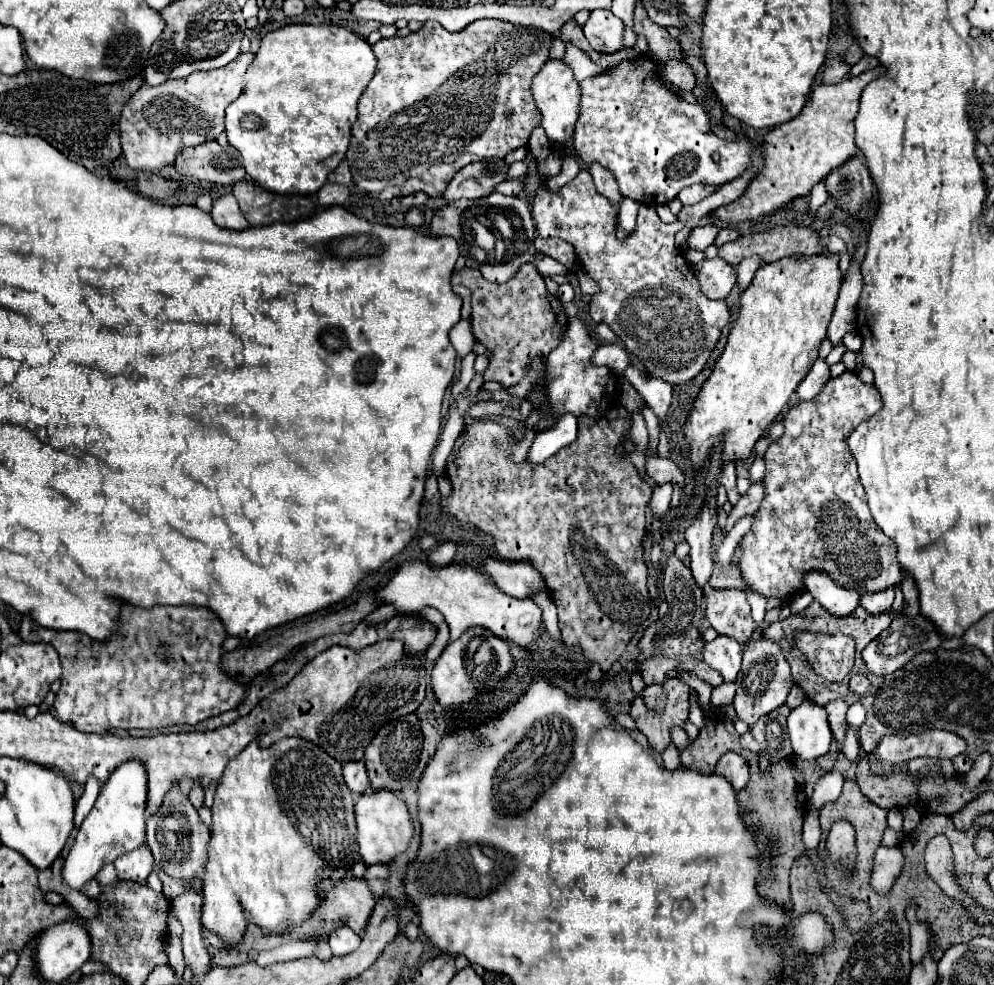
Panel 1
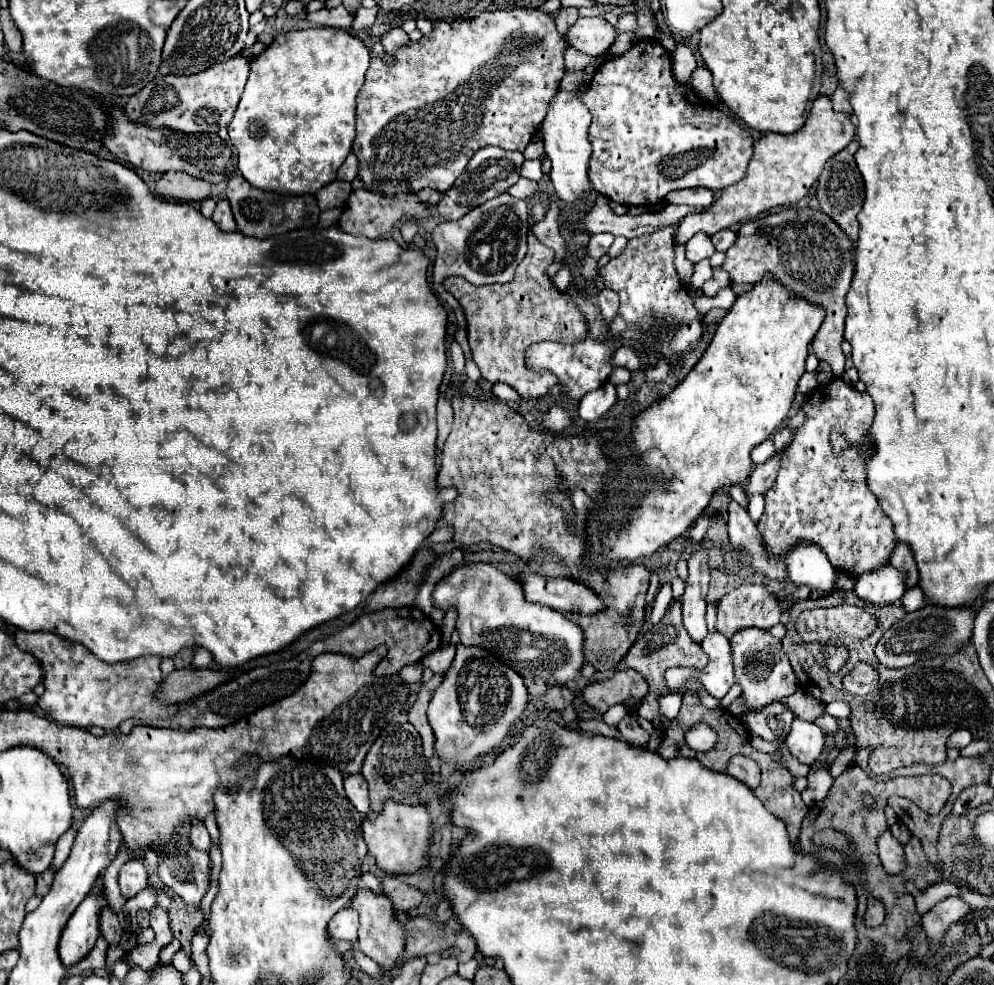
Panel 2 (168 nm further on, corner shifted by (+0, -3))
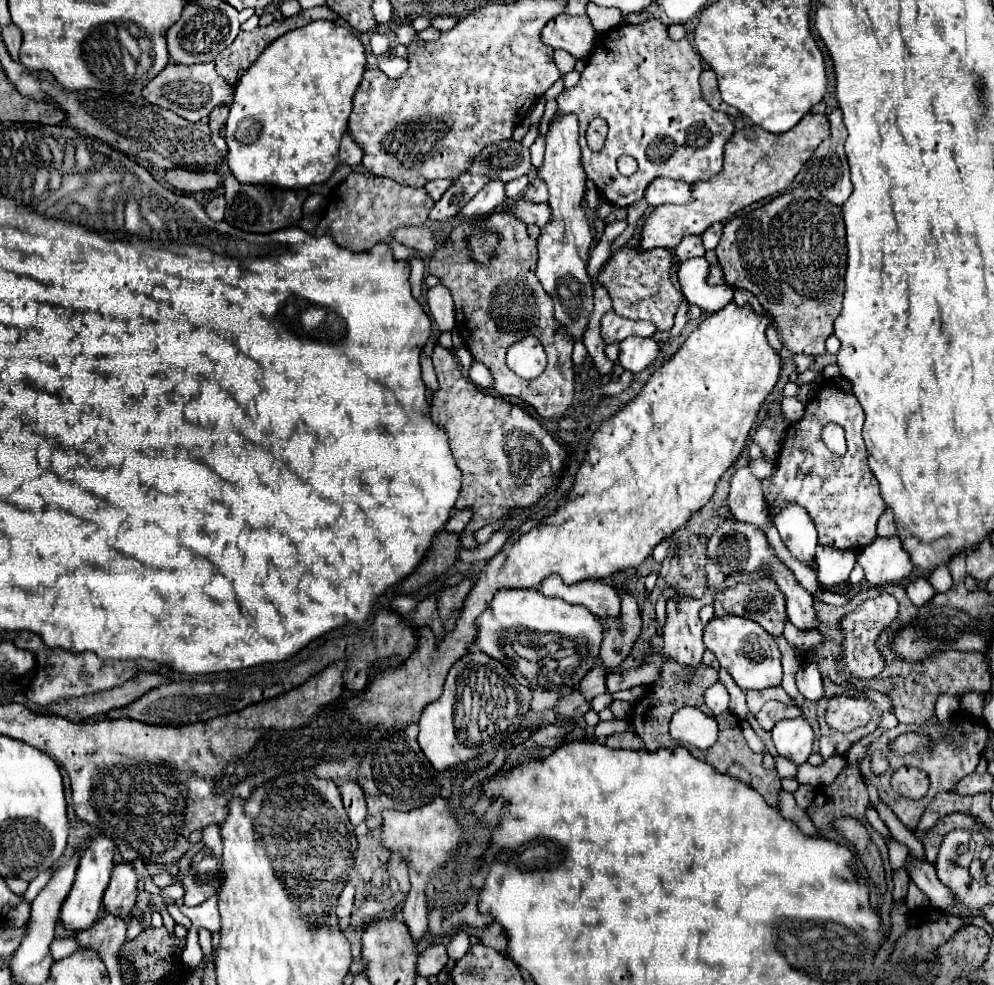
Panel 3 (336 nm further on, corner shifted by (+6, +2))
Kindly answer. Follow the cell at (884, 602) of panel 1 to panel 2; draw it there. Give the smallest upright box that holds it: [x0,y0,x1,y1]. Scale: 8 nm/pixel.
[854,565,906,605]

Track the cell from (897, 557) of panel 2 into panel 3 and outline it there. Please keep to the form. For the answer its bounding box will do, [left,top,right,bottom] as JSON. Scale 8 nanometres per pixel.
[878,508,896,536]

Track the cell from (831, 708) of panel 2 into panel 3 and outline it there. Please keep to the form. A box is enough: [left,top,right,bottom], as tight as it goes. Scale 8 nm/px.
[796,664,824,702]

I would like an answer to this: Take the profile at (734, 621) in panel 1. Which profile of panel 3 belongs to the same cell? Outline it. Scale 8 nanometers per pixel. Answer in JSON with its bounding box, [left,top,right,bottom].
[714,578,786,636]

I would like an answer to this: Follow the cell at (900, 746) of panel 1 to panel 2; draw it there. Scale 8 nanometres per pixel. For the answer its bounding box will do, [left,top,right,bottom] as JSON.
[948,729,972,749]

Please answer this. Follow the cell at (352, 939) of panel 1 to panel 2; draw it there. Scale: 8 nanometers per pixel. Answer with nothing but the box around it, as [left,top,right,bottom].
[328,909,358,943]

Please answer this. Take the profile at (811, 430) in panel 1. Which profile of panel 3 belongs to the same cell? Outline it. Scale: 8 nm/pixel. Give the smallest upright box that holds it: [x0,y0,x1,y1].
[762,382,886,550]

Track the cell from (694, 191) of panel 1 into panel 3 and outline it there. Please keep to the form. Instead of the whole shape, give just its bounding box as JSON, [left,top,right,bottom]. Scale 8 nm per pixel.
[644,178,692,206]

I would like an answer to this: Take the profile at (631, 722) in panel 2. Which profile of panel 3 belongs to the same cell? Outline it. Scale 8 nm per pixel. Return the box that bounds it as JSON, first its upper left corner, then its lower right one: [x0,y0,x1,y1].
[604,732,644,750]

